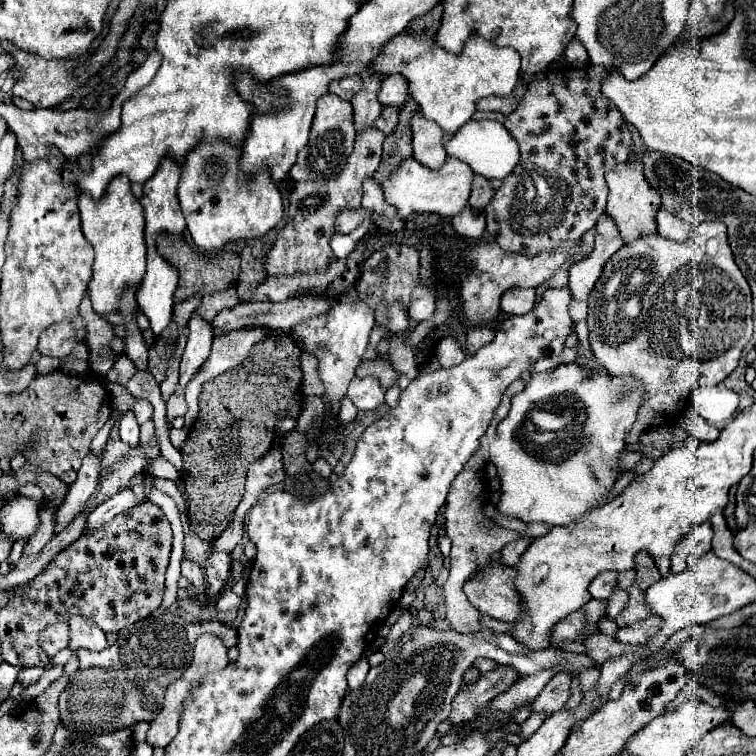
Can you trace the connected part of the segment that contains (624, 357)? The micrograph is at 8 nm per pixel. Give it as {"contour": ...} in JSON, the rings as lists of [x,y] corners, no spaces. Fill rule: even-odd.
{"contour":[[[702,222],[700,226],[696,226],[690,232],[686,242],[672,242],[672,240],[662,238],[660,234],[652,234],[652,236],[644,236],[644,238],[620,248],[606,262],[606,266],[604,266],[604,270],[602,270],[602,274],[600,274],[596,286],[594,286],[592,294],[590,294],[590,298],[588,298],[588,328],[590,328],[592,352],[598,358],[598,362],[606,366],[608,374],[610,376],[630,374],[630,376],[640,378],[644,382],[644,386],[646,386],[646,398],[644,398],[644,402],[640,406],[640,412],[638,412],[638,418],[636,418],[632,430],[628,432],[626,442],[628,444],[638,442],[640,434],[650,430],[650,428],[676,424],[682,418],[680,414],[686,412],[690,394],[702,384],[720,384],[722,380],[726,380],[728,374],[738,366],[740,354],[742,354],[742,350],[746,348],[746,344],[752,338],[752,294],[750,294],[750,286],[748,286],[746,278],[742,276],[740,268],[734,264],[734,256],[732,256],[732,250],[728,246],[728,238],[726,238],[726,226],[722,222]]]}

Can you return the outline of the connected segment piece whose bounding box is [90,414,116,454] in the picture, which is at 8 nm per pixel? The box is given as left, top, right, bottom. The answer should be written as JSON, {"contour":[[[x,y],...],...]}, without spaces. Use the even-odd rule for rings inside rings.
{"contour":[[[111,414],[110,418],[107,420],[105,425],[99,430],[99,432],[93,438],[90,450],[94,454],[100,454],[104,450],[106,442],[110,437],[110,432],[115,424],[115,421],[116,417],[114,417],[114,415]]]}

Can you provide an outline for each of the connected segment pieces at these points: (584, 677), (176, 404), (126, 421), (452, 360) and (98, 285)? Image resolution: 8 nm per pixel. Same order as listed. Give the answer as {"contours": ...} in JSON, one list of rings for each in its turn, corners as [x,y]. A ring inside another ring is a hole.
{"contours":[[[[584,668],[580,674],[578,674],[578,680],[580,680],[580,688],[582,692],[588,692],[596,682],[598,682],[598,668]]],[[[176,386],[174,394],[166,402],[166,406],[168,406],[168,422],[172,422],[176,416],[186,414],[186,400],[184,400],[184,388],[182,386]]],[[[128,410],[120,416],[120,440],[134,448],[134,446],[138,446],[138,436],[140,436],[140,426],[138,426],[132,410]]],[[[444,336],[436,346],[436,358],[442,364],[442,368],[452,368],[452,366],[460,364],[466,356],[460,350],[460,344],[456,342],[456,338]]],[[[126,176],[114,178],[106,194],[94,202],[88,194],[78,196],[82,232],[94,248],[92,278],[88,282],[88,296],[96,314],[104,316],[118,310],[118,300],[124,296],[126,288],[136,288],[142,282],[146,268],[146,244],[144,244],[144,210],[142,204],[130,192],[130,182]]]]}

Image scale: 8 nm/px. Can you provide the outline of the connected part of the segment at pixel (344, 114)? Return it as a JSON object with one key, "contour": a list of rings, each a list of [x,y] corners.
{"contour":[[[326,92],[320,102],[318,110],[312,122],[312,132],[310,132],[310,144],[298,152],[298,160],[290,170],[290,176],[294,180],[328,180],[336,178],[340,170],[344,168],[348,156],[352,154],[352,144],[356,140],[356,130],[354,130],[353,108],[348,100],[336,98],[336,94]]]}

